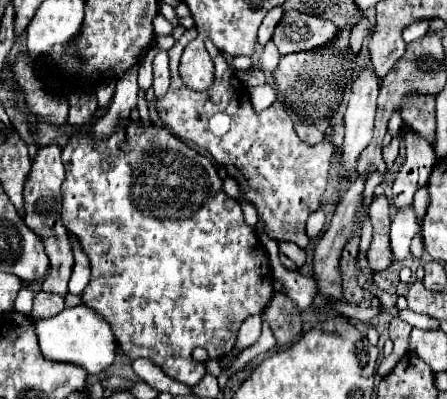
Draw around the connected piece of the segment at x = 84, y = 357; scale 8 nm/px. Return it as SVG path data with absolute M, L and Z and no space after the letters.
M88 307L64 309L50 319L32 319L34 331L38 337L38 347L48 361L56 363L76 363L84 367L86 373L100 373L112 365L116 355L116 339L110 331L110 325Z

